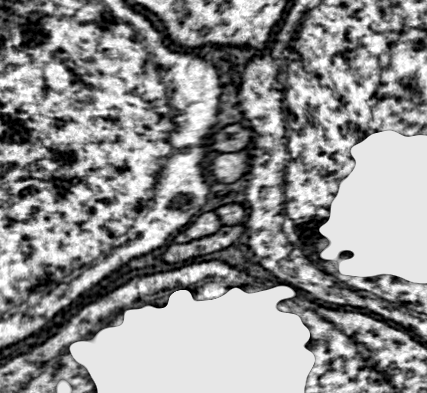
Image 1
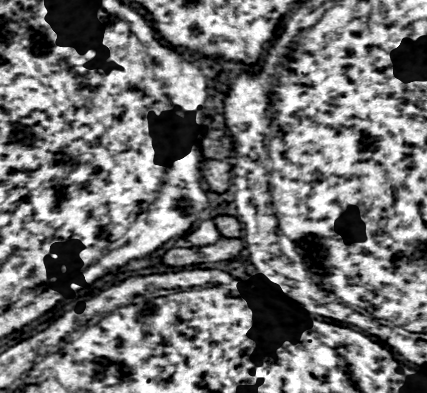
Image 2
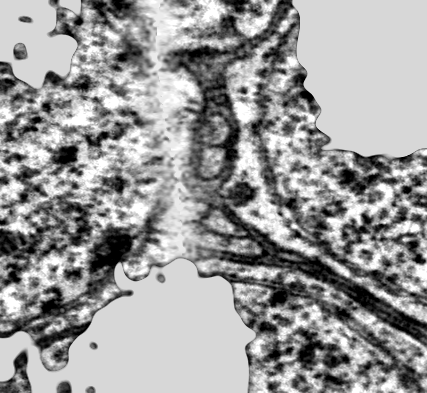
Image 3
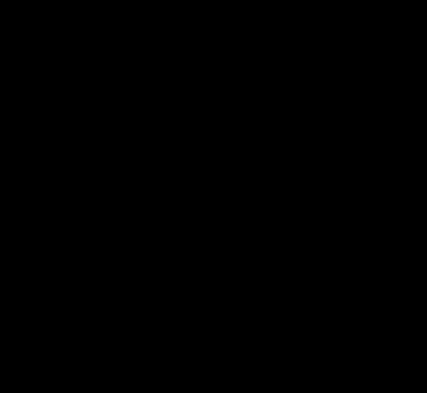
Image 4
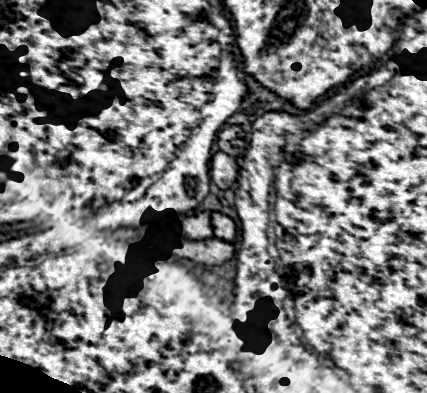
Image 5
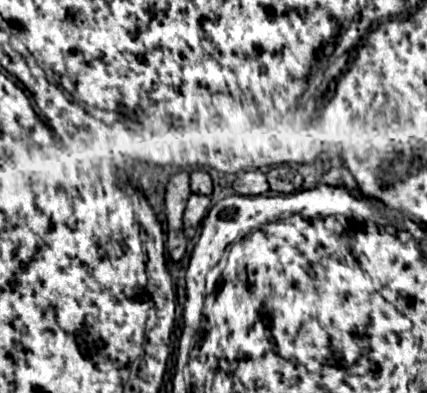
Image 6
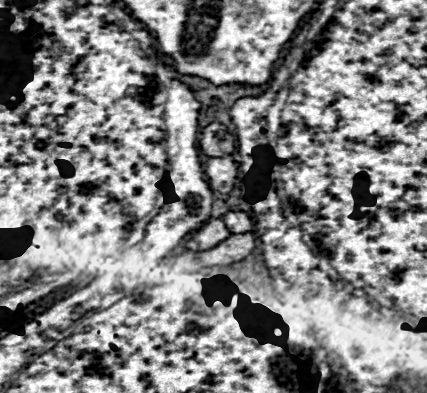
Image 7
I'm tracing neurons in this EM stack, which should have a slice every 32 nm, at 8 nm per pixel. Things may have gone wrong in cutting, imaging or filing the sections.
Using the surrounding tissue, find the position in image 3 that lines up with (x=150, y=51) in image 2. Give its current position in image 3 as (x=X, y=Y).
(x=276, y=44)

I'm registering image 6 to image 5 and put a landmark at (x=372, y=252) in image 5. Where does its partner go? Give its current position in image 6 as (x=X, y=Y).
(x=166, y=35)

